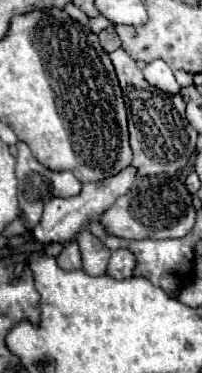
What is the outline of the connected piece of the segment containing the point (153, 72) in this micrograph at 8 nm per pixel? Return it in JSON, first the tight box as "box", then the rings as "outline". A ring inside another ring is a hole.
{"box":[143,59,179,95],"outline":[[[155,59],[155,61],[147,63],[143,69],[143,77],[149,85],[153,85],[165,93],[171,93],[171,95],[179,93],[179,85],[173,77],[173,71],[163,59]]]}

